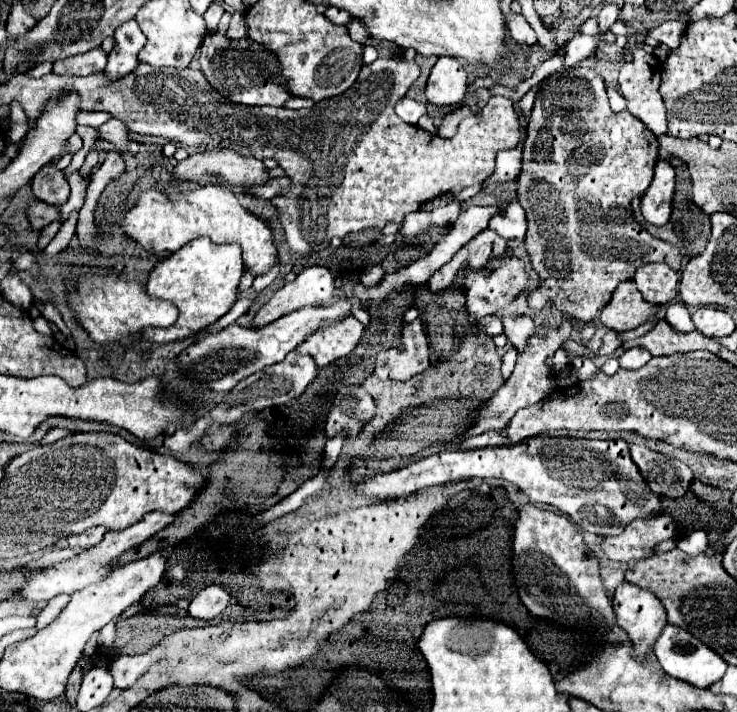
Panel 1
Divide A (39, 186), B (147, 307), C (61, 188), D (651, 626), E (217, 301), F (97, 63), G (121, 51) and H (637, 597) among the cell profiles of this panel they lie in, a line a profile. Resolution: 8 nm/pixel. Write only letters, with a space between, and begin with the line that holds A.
A C
B
D H
E
F
G

